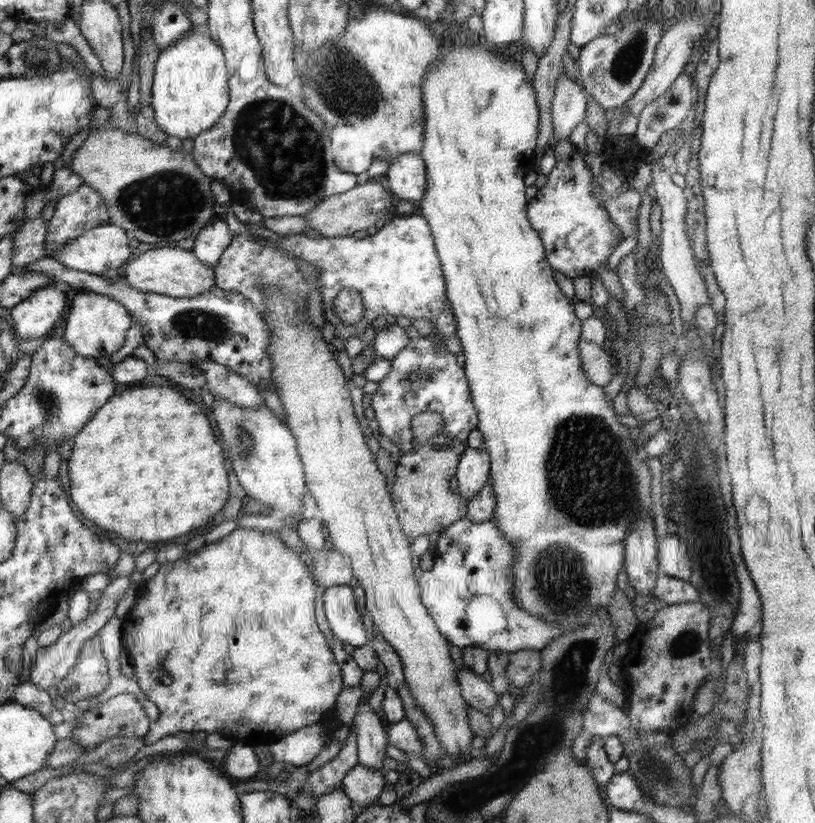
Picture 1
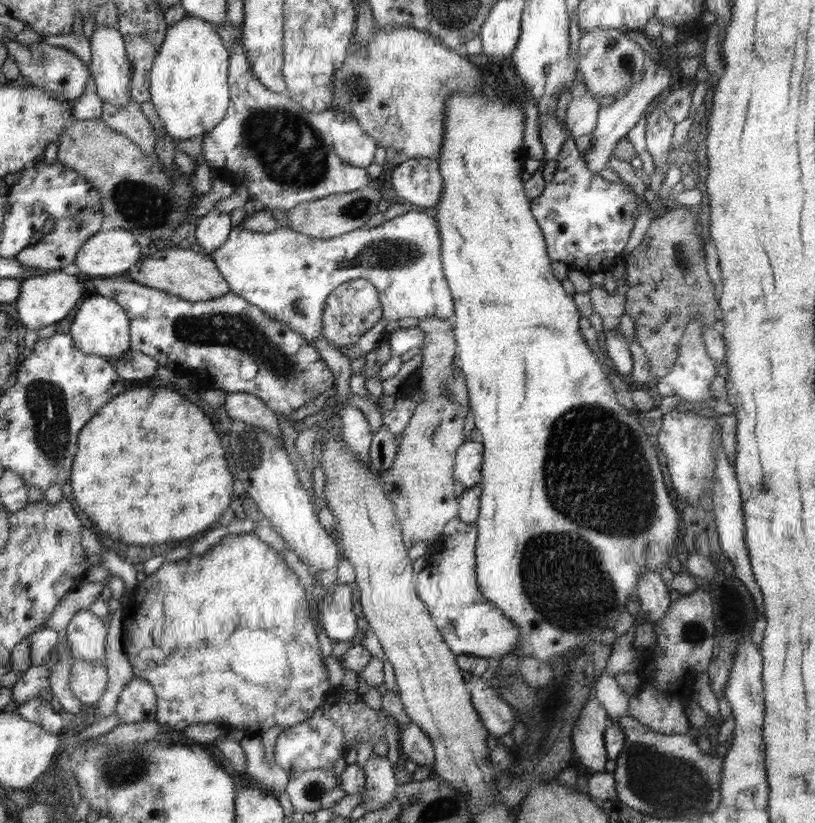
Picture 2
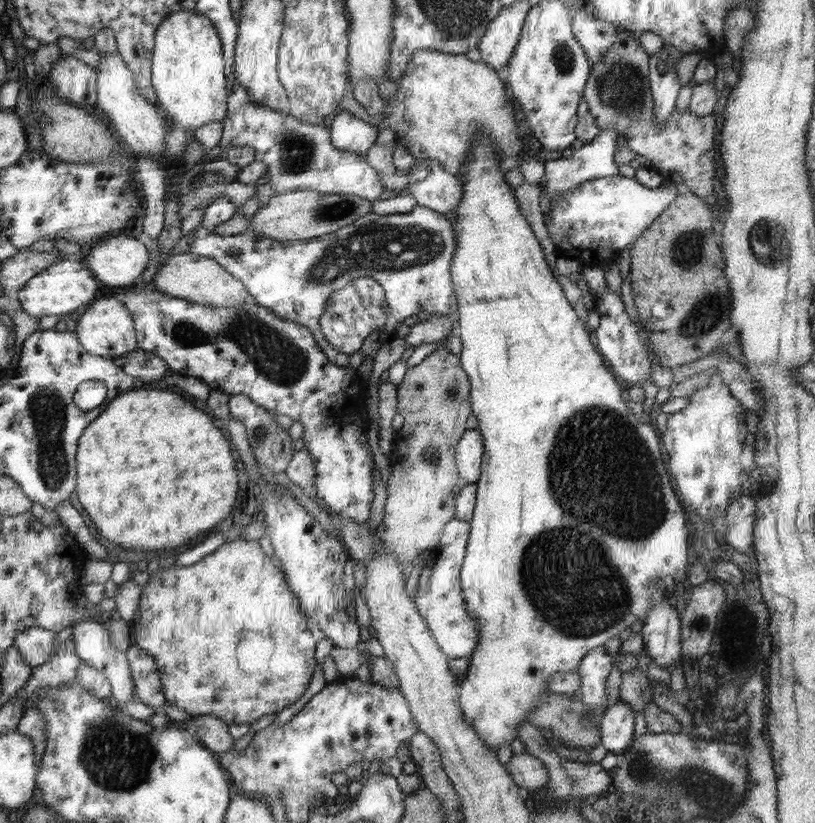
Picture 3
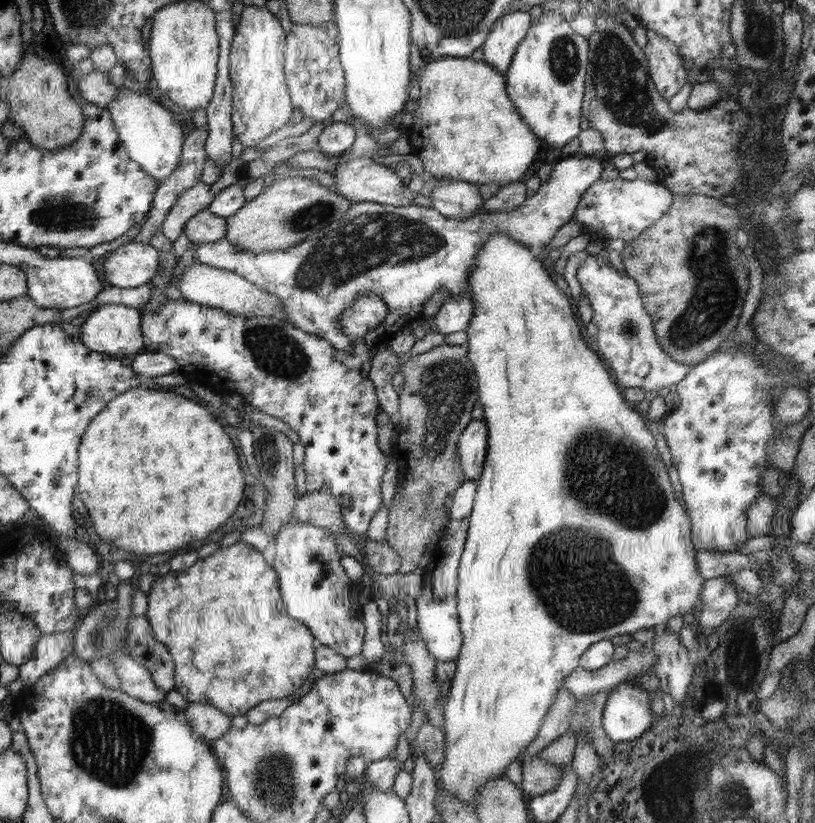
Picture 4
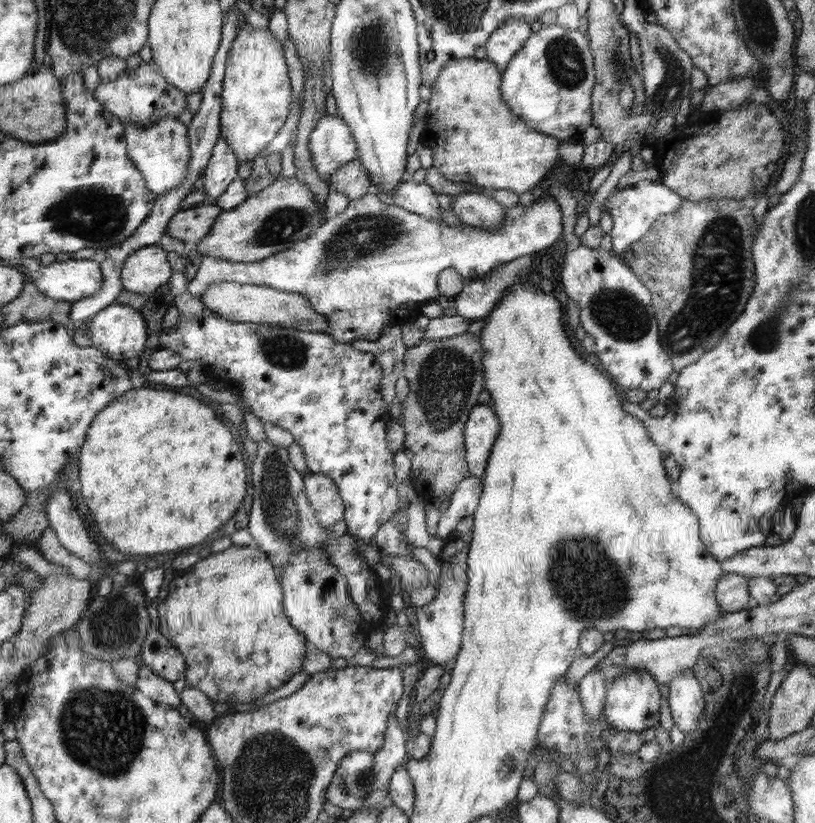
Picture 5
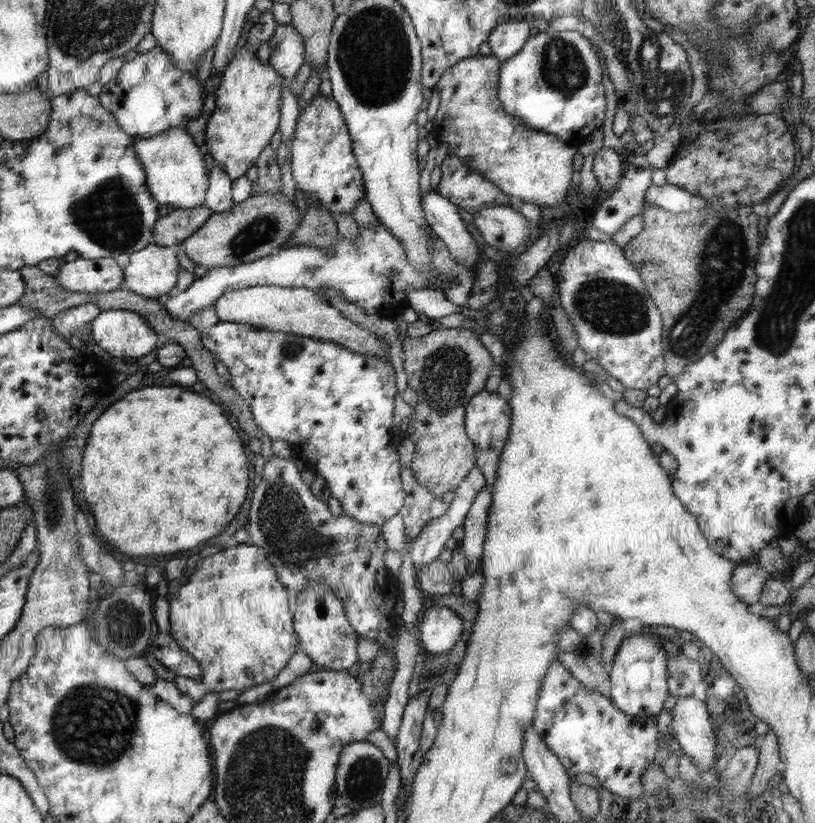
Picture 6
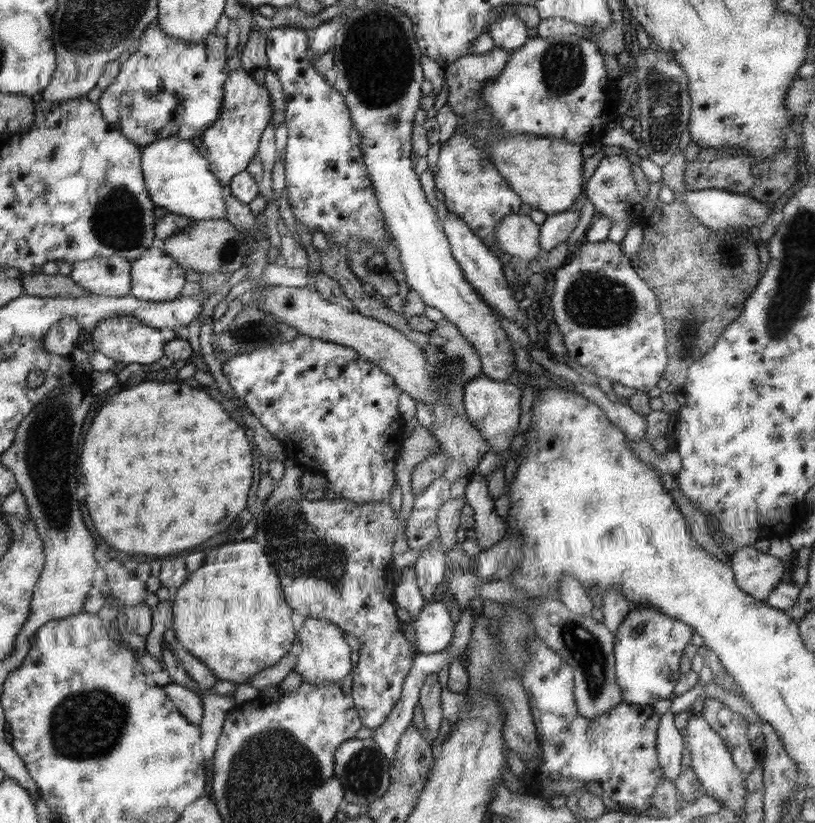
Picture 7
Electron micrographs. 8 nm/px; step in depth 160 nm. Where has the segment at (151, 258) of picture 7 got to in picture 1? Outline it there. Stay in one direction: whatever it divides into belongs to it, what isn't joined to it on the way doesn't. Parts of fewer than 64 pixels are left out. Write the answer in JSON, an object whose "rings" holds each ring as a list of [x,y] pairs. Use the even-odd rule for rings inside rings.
{"rings":[[[110,222],[91,228],[86,233],[63,244],[57,250],[53,250],[50,257],[59,260],[68,268],[90,274],[104,275],[110,272],[110,268],[122,268],[131,259],[132,252],[128,246],[126,230],[117,224]]]}

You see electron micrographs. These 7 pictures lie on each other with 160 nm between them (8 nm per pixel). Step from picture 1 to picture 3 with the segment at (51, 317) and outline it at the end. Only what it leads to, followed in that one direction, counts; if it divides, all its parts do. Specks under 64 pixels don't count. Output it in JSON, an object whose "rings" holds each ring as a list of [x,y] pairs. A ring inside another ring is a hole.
{"rings":[[[64,257],[58,259],[54,265],[47,266],[42,272],[33,276],[17,294],[21,305],[29,311],[34,318],[44,316],[66,315],[82,304],[88,304],[98,294],[98,279],[89,269],[82,264],[80,258]]]}

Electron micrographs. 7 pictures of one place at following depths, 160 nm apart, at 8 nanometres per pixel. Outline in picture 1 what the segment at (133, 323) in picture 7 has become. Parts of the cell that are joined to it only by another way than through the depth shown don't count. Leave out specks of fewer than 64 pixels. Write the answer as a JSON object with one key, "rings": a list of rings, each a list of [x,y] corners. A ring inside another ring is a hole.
{"rings":[[[89,293],[74,294],[70,301],[70,310],[66,318],[66,330],[63,338],[74,348],[78,355],[88,358],[108,359],[125,346],[125,339],[132,328],[132,315],[124,304],[108,295]]]}

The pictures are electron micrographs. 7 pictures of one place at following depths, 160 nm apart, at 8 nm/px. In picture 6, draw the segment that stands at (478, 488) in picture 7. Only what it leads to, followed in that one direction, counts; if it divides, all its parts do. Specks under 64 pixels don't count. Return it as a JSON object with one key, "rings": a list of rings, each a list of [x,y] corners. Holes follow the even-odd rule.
{"rings":[[[488,486],[477,492],[474,502],[466,515],[463,527],[465,535],[459,539],[468,561],[467,572],[476,573],[484,556],[485,538],[489,530],[488,515],[492,504],[492,491]]]}

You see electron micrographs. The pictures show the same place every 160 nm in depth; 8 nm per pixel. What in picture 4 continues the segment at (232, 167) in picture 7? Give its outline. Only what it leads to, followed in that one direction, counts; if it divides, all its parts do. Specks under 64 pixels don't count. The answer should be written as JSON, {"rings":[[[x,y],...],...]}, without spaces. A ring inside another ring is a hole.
{"rings":[[[244,7],[240,22],[236,26],[236,36],[233,38],[230,56],[230,75],[233,81],[233,134],[238,137],[240,144],[245,147],[254,147],[264,138],[268,138],[272,132],[288,124],[292,118],[292,102],[290,102],[290,91],[286,82],[284,72],[284,57],[286,50],[286,37],[284,28],[274,18],[269,7]]]}

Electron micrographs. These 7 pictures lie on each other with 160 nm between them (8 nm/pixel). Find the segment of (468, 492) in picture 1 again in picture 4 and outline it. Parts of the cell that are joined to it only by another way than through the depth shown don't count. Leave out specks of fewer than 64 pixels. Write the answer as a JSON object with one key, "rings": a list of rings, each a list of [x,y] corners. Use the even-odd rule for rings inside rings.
{"rings":[[[473,419],[457,442],[461,467],[466,480],[478,480],[482,475],[489,448],[489,430],[484,419]]]}

